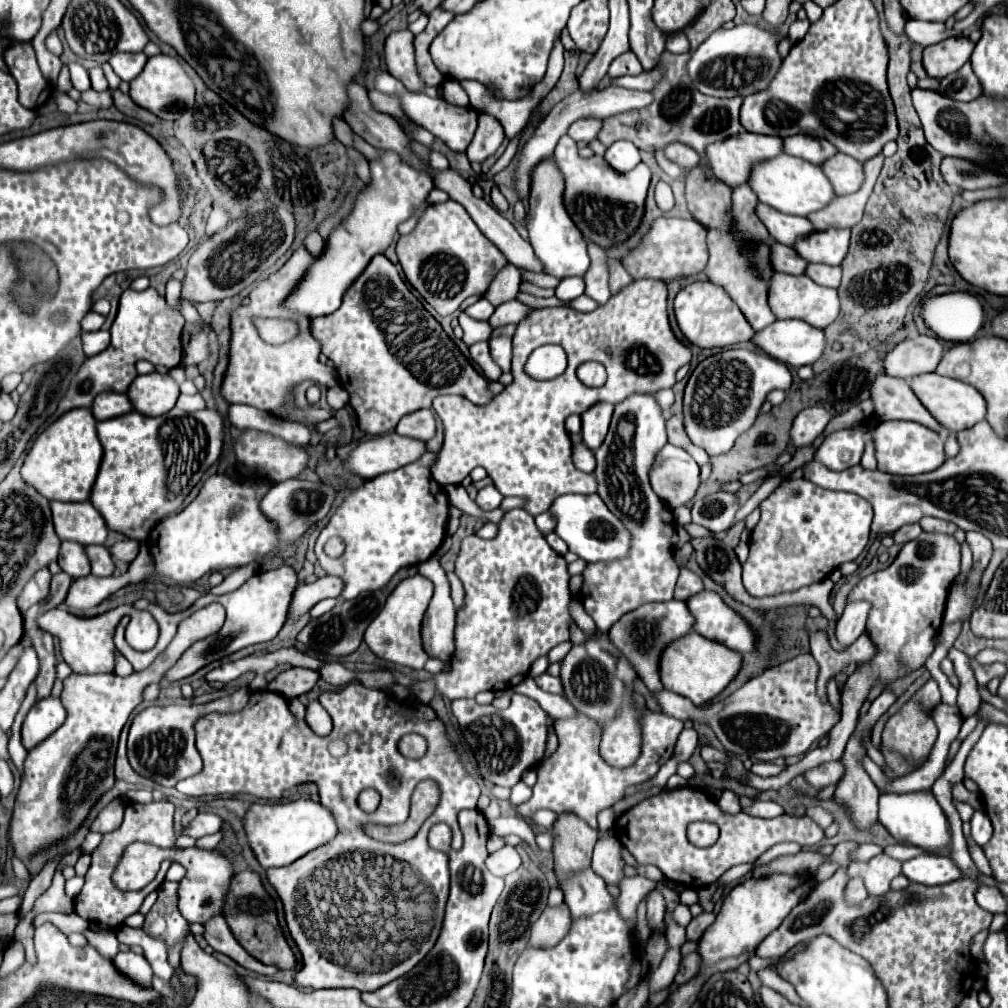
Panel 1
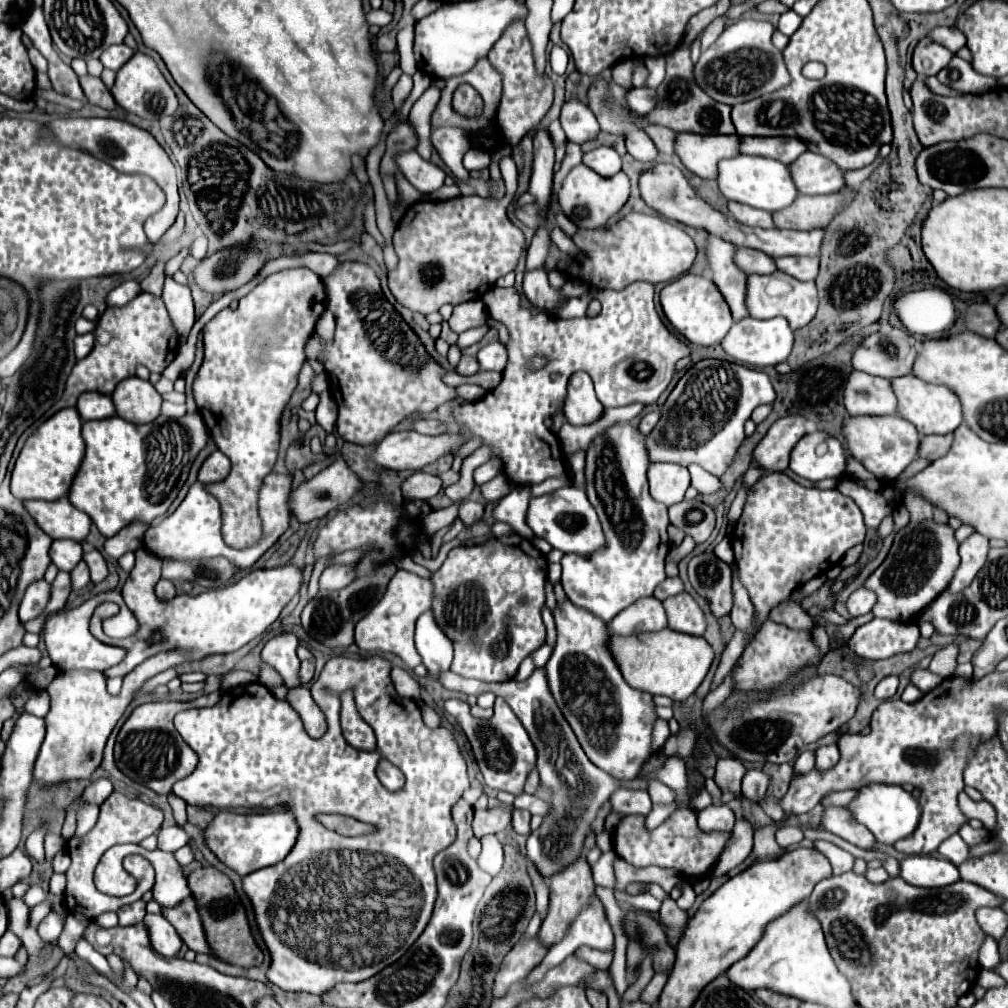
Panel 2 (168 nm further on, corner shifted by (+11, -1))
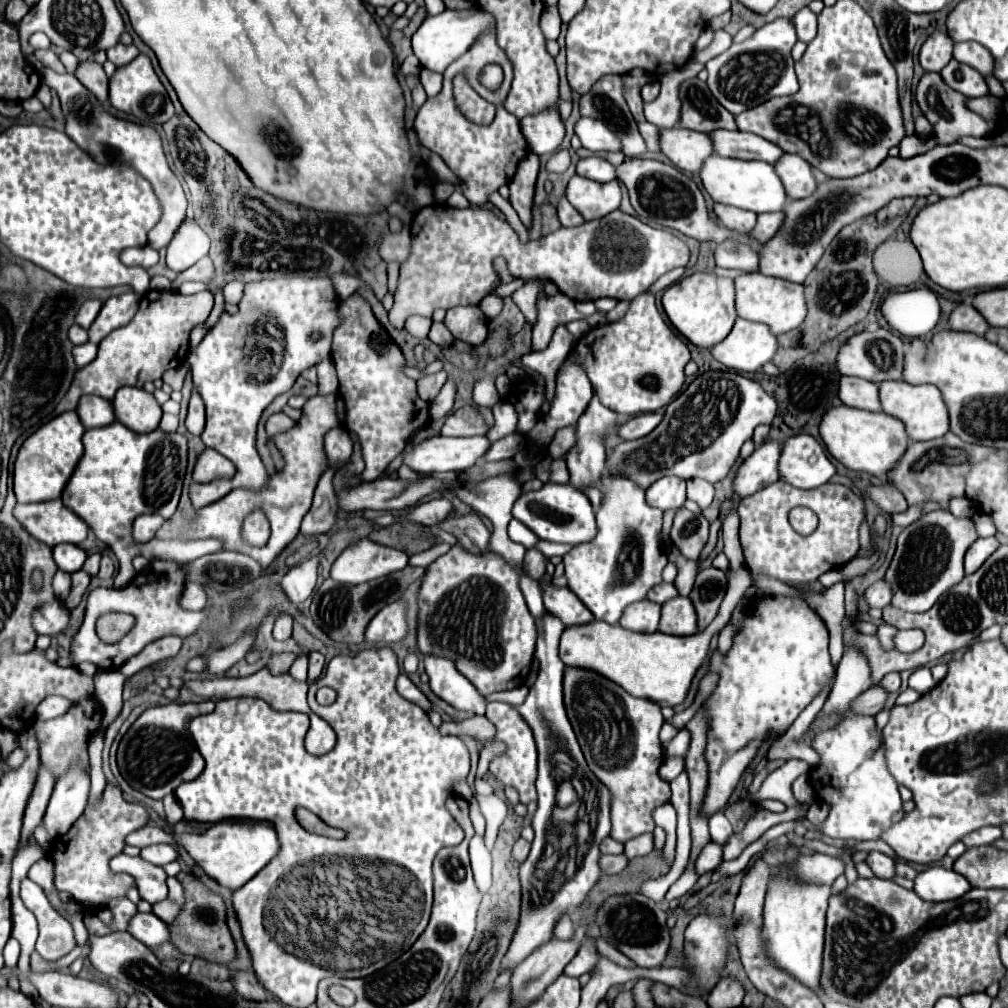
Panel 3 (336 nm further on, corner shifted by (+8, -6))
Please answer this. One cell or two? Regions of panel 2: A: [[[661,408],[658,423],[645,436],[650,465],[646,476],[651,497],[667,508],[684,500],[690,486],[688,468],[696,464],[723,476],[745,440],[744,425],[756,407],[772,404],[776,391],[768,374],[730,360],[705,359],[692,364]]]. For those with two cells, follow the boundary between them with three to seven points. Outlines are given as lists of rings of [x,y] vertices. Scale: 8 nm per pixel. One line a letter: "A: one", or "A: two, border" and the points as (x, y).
A: two, border (650, 462), (675, 462), (687, 468)

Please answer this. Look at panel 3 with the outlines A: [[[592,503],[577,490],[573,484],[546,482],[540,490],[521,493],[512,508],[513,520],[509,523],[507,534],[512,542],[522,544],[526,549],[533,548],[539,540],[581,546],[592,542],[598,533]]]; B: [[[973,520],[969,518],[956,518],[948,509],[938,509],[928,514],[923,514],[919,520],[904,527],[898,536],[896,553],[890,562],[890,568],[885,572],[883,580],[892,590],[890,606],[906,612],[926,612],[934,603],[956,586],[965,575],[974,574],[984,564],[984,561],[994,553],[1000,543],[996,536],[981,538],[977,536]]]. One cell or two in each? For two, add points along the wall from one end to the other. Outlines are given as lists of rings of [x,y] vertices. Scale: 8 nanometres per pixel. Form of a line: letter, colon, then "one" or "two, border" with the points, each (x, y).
A: two, border (513, 519), (521, 521), (539, 539)
B: two, border (978, 536), (964, 554), (962, 564), (965, 574)

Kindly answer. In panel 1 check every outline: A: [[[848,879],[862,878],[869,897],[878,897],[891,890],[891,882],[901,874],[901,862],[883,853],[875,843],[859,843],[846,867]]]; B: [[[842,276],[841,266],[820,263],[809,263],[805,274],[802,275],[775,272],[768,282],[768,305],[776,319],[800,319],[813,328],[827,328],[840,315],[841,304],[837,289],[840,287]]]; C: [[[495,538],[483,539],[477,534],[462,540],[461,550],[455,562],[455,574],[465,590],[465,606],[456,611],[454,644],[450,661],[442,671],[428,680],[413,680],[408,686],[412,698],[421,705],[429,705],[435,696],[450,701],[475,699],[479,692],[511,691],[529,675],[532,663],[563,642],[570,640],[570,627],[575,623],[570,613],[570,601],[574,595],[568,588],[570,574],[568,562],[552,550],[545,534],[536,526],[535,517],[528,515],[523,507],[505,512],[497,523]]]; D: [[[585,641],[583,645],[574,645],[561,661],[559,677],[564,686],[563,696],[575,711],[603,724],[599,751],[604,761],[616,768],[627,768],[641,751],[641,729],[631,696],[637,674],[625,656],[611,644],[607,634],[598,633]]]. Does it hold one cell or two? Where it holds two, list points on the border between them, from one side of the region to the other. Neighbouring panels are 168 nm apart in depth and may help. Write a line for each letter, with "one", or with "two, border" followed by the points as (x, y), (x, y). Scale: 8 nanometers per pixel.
A: two, border (883, 853), (879, 853), (867, 860), (851, 861)
B: two, border (804, 274), (820, 285), (836, 289)
C: one
D: one

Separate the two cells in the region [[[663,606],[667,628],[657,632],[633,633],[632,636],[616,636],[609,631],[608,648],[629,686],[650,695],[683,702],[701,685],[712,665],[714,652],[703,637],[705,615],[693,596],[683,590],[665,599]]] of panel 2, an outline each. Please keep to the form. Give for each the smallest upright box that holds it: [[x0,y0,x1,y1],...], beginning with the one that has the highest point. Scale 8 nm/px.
[[663,590,706,636],[608,628,714,702]]

